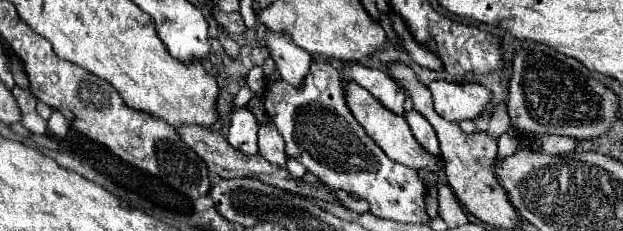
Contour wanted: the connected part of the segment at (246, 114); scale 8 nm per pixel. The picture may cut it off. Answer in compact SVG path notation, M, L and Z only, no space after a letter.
M248 106L242 108L232 108L232 116L230 116L230 130L226 140L242 150L244 154L258 154L258 120L252 114L252 110Z

